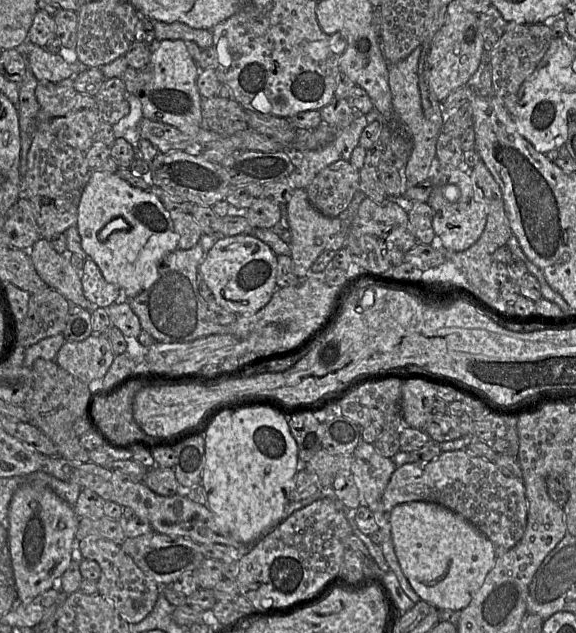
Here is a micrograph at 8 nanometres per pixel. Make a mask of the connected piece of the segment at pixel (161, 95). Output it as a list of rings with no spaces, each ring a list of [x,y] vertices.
[[[153,22],[156,41],[151,45],[152,53],[148,64],[138,70],[138,93],[135,95],[127,92],[130,111],[113,125],[115,138],[124,138],[132,147],[140,145],[139,123],[144,117],[174,126],[186,134],[195,134],[202,127],[202,96],[196,84],[199,68],[189,53],[186,42],[195,42],[201,49],[210,47],[213,45],[211,30],[192,28],[182,22]]]

